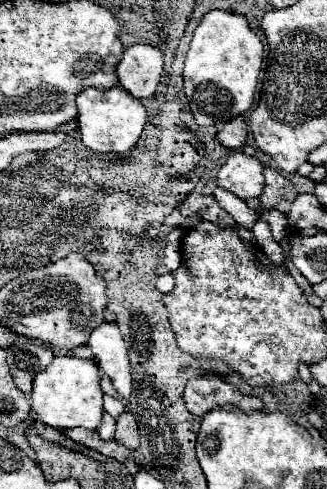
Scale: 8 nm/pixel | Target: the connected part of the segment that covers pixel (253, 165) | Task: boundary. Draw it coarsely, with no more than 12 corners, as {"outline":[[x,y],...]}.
{"outline":[[234,151],[218,185],[240,199],[264,189],[262,163]]}

